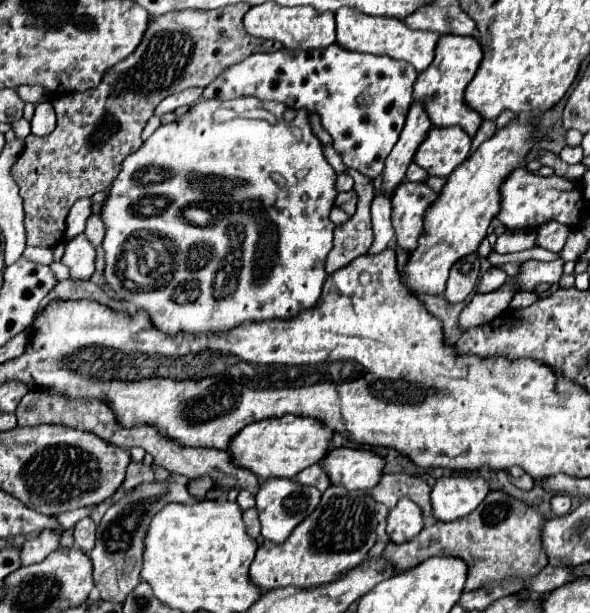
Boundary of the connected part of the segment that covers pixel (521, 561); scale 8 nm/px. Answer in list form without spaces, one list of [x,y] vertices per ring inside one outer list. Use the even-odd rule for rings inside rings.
[[[491,491],[487,499],[483,499],[483,503],[465,519],[457,519],[455,523],[435,523],[423,529],[419,537],[403,545],[389,543],[383,555],[385,559],[391,559],[397,571],[407,571],[435,555],[459,557],[469,565],[465,591],[473,591],[489,581],[499,581],[509,575],[525,579],[537,575],[547,565],[547,553],[539,535],[543,523],[543,515],[537,509],[525,505],[521,499],[515,499],[501,491]]]

